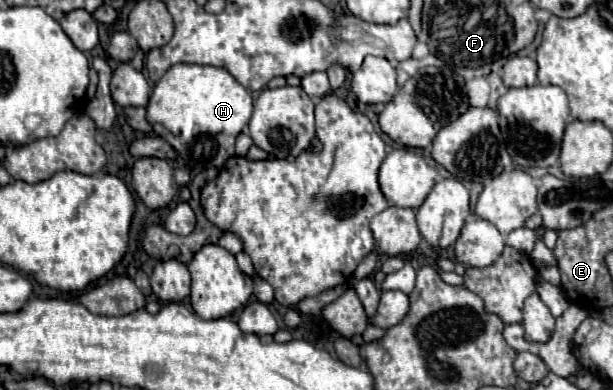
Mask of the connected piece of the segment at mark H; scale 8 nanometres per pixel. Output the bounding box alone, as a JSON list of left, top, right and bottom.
[147,64,253,170]

